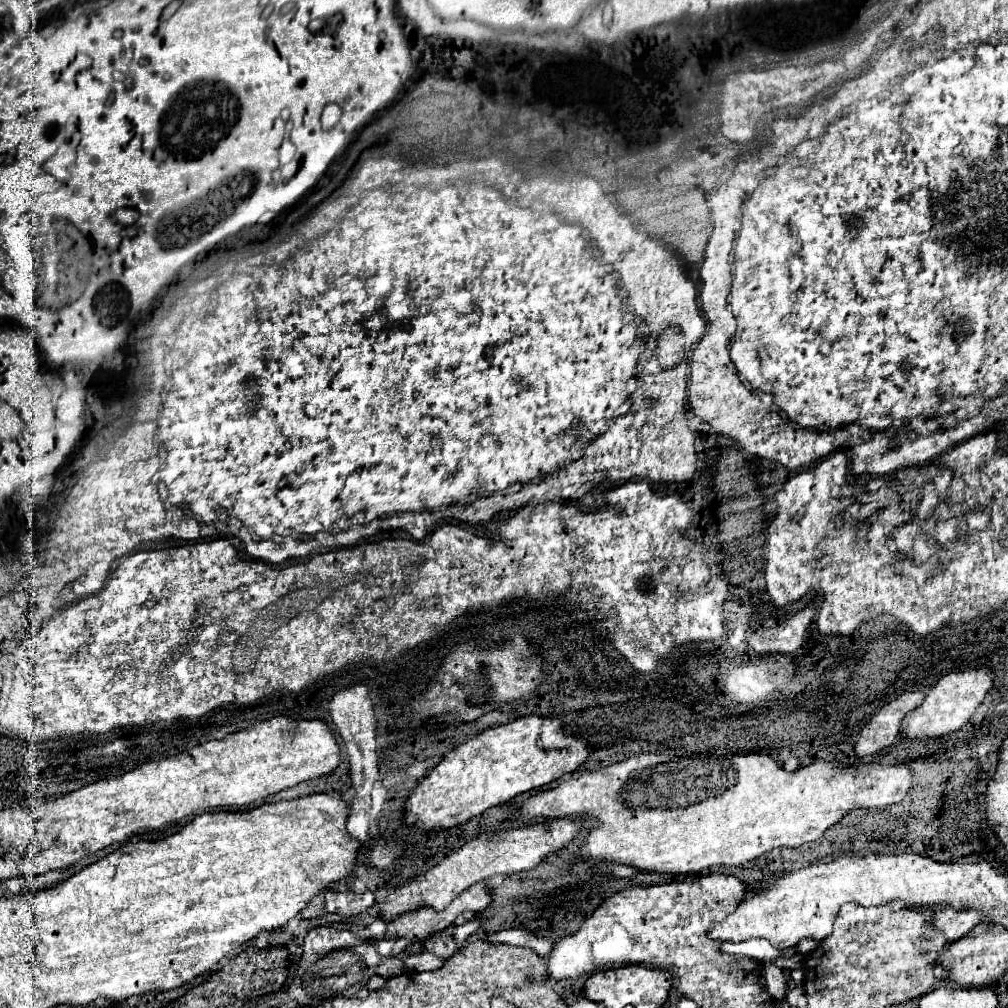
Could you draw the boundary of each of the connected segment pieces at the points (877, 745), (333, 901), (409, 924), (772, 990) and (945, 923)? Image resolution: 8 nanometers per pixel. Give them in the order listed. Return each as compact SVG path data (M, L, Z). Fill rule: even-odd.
M923 690L903 692L901 696L887 702L877 712L873 712L873 716L859 730L855 750L851 756L853 758L871 758L871 756L887 750L895 742L899 742L901 720L905 718L907 712L921 706L925 696L927 694Z
M325 892L325 908L327 912L333 914L341 914L341 916L353 916L359 914L363 910L367 910L369 906L373 906L375 896L373 892L363 892L363 894L355 894L355 892Z
M423 908L411 914L403 914L387 926L387 938L411 938L425 940L431 934L439 932L439 912Z
M765 962L763 966L767 966L767 990L769 990L769 994L775 1000L775 1005L779 1006L785 1000L785 996L787 996L789 982L787 982L783 970L777 968L775 964Z
M951 906L943 908L935 916L935 928L941 930L949 940L963 938L971 928L983 922L983 914L979 910L955 910Z

